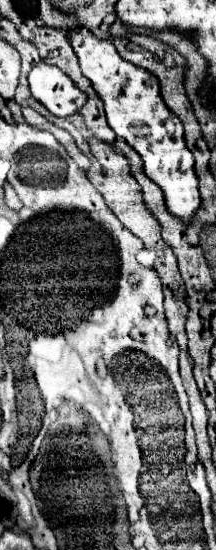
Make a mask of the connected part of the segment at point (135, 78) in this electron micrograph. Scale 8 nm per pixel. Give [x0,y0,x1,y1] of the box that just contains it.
[68,26,200,222]

